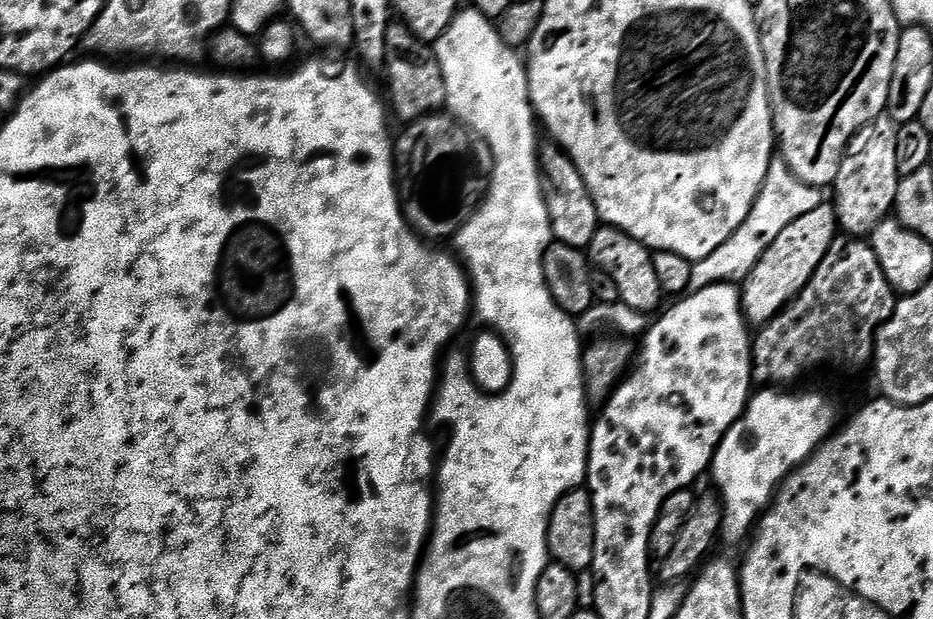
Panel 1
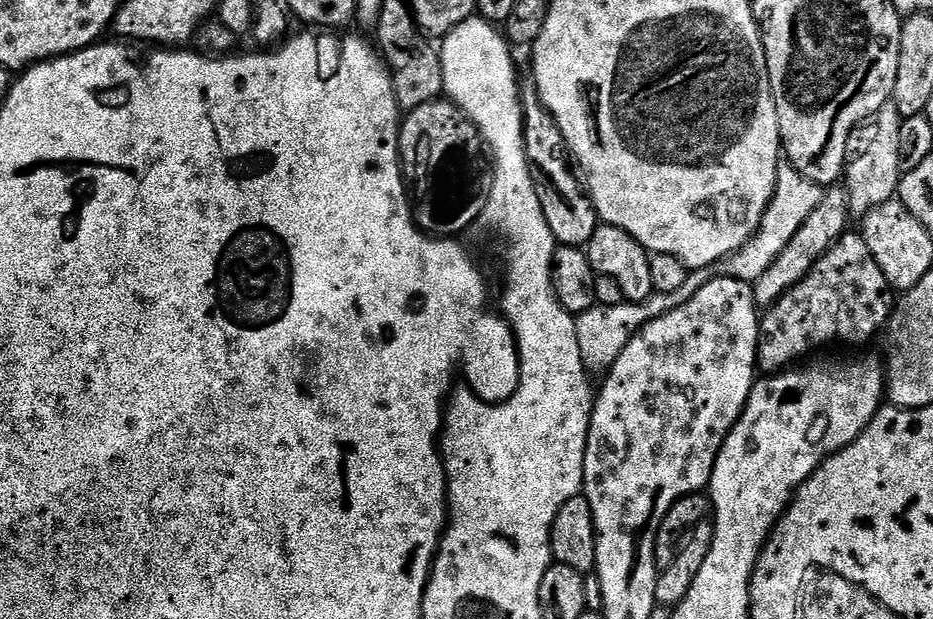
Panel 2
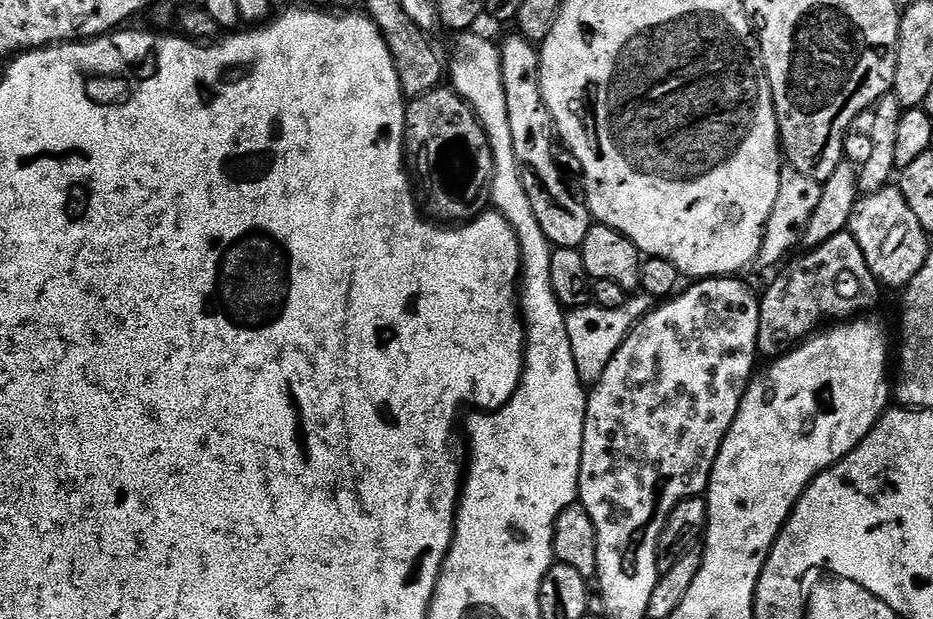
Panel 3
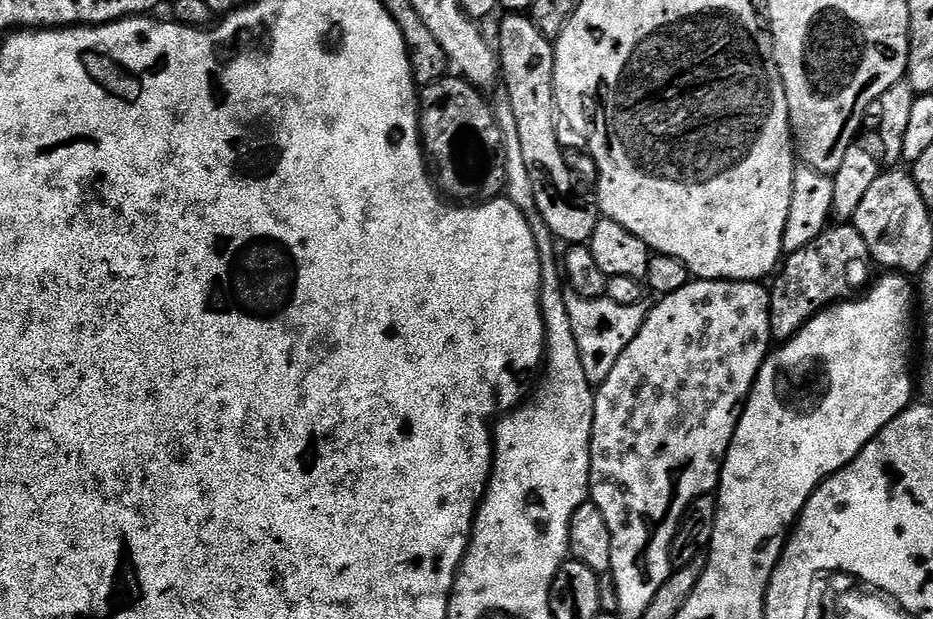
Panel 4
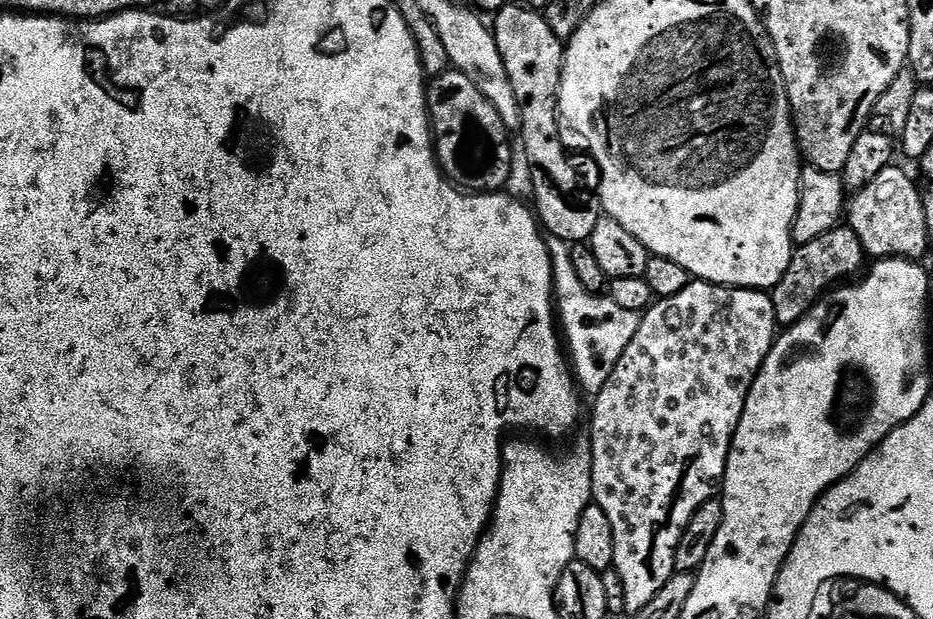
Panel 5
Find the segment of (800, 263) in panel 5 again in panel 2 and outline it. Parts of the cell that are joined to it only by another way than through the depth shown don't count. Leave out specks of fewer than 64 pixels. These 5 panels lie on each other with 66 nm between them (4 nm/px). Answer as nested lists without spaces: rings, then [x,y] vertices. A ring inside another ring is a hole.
[[[845,231],[794,287],[767,305],[760,317],[760,341],[756,351],[756,366],[761,373],[775,374],[791,369],[797,362],[803,361],[800,360],[803,356],[827,344],[864,344],[879,328],[881,331],[887,325],[894,311],[892,283],[886,274],[882,274],[882,266],[874,262],[874,254],[870,254],[870,246],[866,246],[863,235],[852,231]]]

